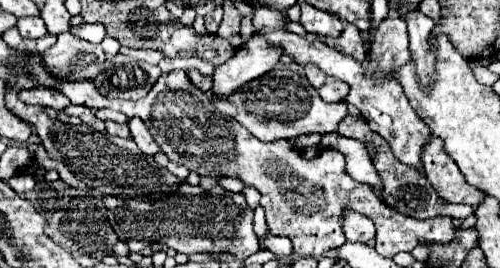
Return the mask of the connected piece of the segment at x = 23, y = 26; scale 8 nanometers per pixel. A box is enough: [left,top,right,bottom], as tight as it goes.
[17,16,47,38]

